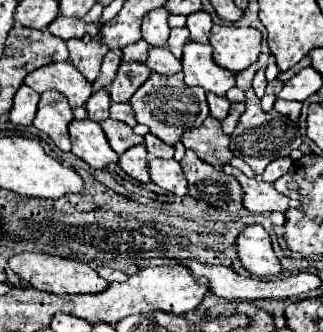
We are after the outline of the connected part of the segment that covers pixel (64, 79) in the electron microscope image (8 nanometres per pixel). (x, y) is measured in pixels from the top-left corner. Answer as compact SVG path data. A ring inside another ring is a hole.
M55 62L41 66L27 74L25 84L39 94L43 94L45 90L59 90L67 96L71 108L83 106L93 94L91 84L71 66L71 62Z

